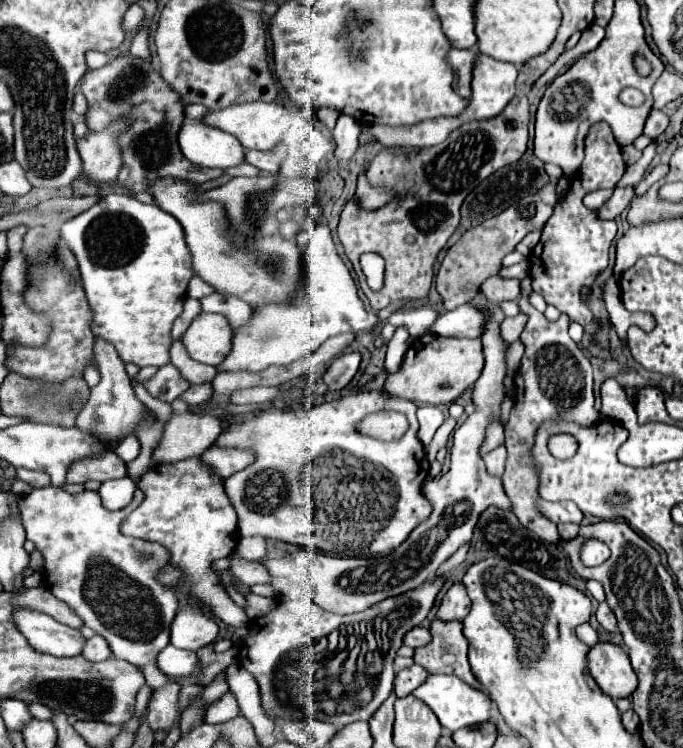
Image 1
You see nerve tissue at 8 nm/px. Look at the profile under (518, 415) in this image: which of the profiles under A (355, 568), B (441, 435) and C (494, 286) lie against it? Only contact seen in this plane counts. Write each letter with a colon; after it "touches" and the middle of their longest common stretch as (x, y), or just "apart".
A: touches (506, 494)
B: apart
C: touches (520, 289)

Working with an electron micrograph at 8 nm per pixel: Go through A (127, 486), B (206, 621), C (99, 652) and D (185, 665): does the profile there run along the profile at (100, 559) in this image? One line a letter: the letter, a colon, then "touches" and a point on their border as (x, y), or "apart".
A: touches (117, 509)
B: touches (171, 623)
C: touches (105, 640)
D: touches (156, 666)

